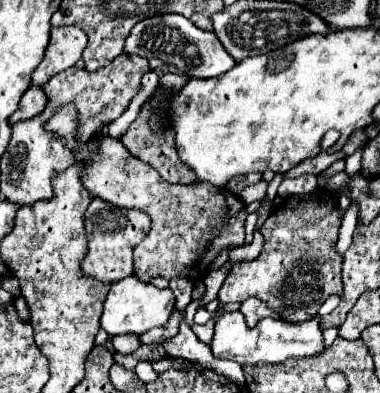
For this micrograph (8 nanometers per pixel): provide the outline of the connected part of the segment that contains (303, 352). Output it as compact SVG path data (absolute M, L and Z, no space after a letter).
M239 311L225 313L215 323L215 337L211 351L219 359L231 359L241 365L245 363L283 363L285 359L295 357L317 357L325 351L323 331L319 327L319 319L303 321L303 323L287 323L281 319L263 319L257 327L249 329L243 315Z

